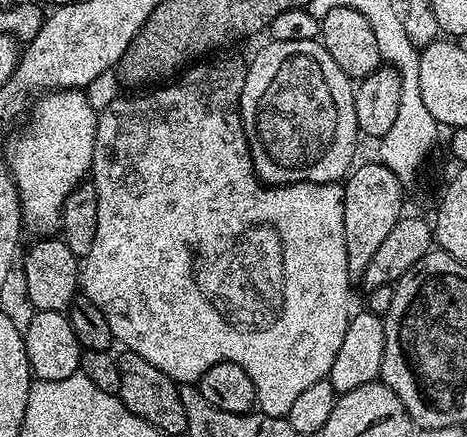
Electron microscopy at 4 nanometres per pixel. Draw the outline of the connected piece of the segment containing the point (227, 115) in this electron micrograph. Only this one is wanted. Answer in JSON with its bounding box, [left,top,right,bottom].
[81,57,353,417]

